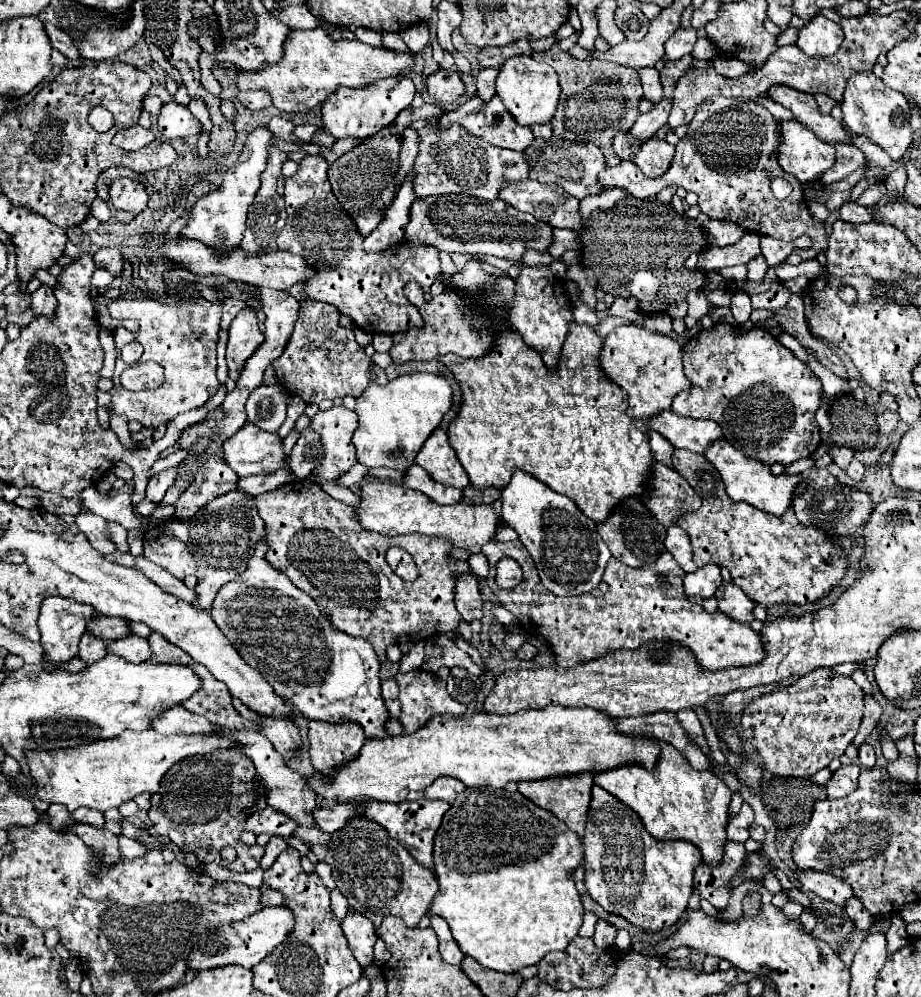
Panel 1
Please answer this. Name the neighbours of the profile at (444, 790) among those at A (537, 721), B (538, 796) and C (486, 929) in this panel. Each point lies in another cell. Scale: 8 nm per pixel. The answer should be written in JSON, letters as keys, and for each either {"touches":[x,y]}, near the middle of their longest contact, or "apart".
{"A":{"touches":[447,776]},"B":"apart","C":{"touches":[457,796]}}

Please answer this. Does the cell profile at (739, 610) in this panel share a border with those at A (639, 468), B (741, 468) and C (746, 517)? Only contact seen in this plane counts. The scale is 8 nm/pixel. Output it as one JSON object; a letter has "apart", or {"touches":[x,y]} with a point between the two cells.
{"A":"apart","B":"apart","C":{"touches":[744,592]}}

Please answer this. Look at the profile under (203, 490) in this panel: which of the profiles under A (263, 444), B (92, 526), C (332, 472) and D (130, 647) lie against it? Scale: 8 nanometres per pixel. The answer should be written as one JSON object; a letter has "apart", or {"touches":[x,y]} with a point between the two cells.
{"A":{"touches":[229,465]},"B":"apart","C":"apart","D":"apart"}

